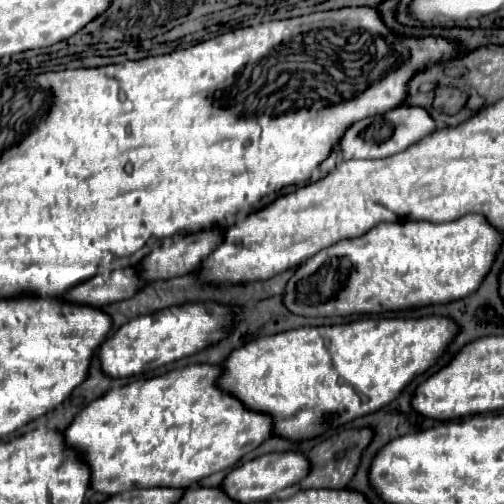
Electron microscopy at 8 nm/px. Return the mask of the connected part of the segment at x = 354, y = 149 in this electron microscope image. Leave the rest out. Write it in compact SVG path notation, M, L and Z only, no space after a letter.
M400 106L394 108L386 114L378 114L378 116L370 116L360 120L358 124L352 124L350 130L346 132L346 136L342 138L340 150L344 152L344 160L360 160L360 158L388 158L394 156L398 152L404 152L406 148L410 148L412 144L420 142L422 138L434 134L440 126L434 122L434 118L430 116L430 112L426 108L420 106Z

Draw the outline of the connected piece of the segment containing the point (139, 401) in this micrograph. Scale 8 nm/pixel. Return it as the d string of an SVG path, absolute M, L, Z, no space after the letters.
M190 364L162 376L134 380L90 402L66 436L86 448L94 468L94 490L120 494L134 488L188 488L202 478L232 468L242 456L274 436L274 418L248 410L218 386L220 364Z

